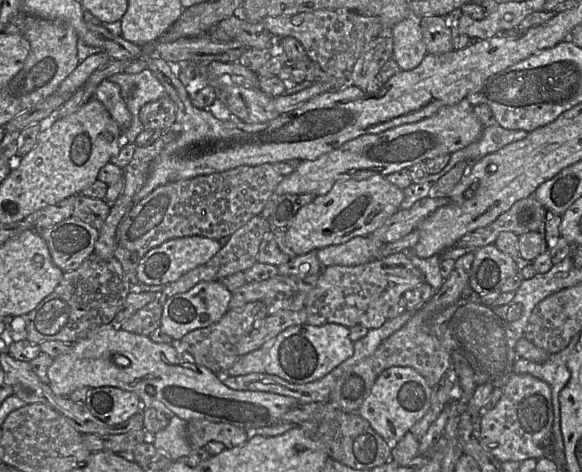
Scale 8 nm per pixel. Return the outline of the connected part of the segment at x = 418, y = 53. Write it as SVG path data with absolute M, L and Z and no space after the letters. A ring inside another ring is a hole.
M410 16L391 29L393 39L393 59L401 70L409 71L417 67L427 54L420 27L421 17Z

